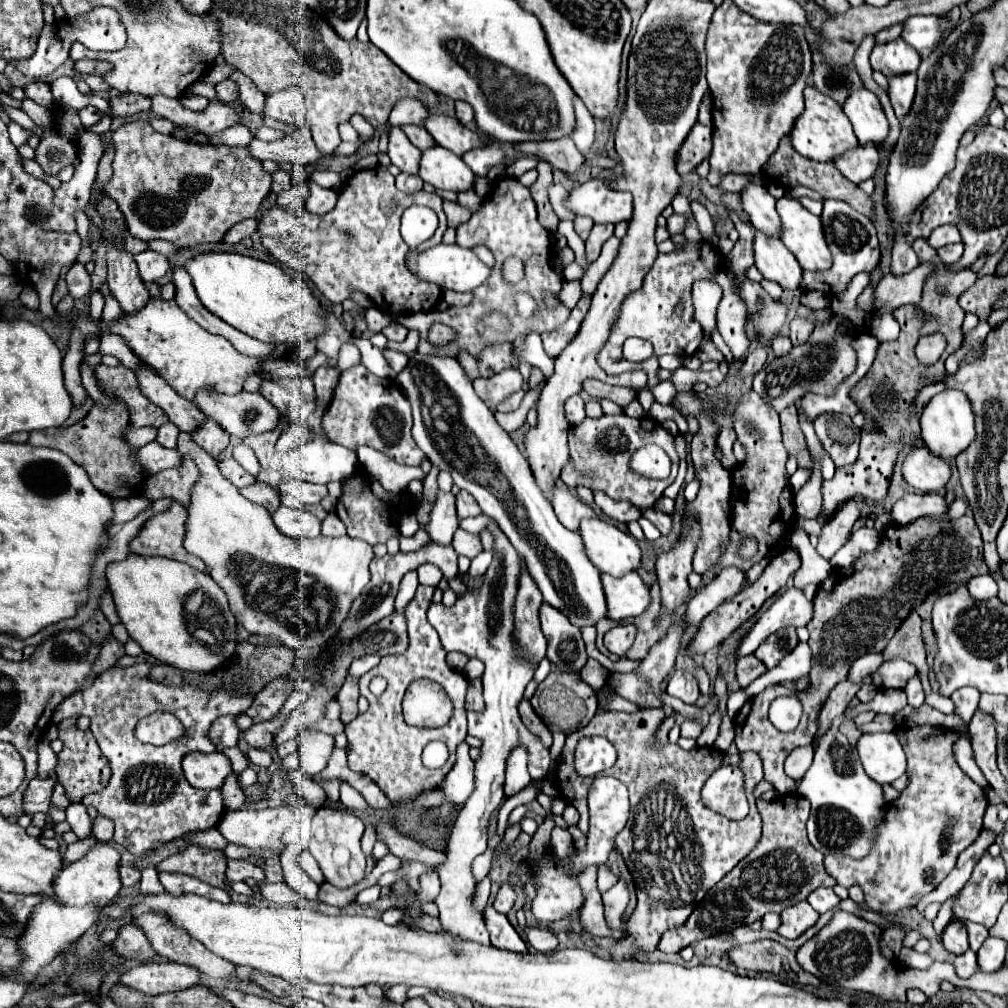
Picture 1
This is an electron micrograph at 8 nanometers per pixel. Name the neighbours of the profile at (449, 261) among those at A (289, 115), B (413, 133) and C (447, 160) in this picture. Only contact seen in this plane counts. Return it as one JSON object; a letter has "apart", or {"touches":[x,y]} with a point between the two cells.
{"A":"apart","B":"apart","C":"apart"}

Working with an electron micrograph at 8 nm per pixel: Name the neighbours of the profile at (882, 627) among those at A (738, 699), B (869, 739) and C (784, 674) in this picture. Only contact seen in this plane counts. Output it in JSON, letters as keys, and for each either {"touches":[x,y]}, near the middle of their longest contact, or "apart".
{"A":{"touches":[740,707]},"B":"apart","C":{"touches":[811,658]}}

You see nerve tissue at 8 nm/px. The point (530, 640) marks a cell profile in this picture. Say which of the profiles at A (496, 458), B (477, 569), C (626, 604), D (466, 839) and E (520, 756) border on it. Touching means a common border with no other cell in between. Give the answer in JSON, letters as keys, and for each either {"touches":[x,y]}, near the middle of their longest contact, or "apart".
{"A":{"touches":[534,582]},"B":"apart","C":"apart","D":{"touches":[514,622]},"E":"apart"}

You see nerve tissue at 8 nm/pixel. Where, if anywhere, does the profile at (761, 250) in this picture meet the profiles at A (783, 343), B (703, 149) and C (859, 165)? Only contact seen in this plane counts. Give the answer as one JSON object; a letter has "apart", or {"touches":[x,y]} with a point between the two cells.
{"A":"apart","B":"apart","C":"apart"}

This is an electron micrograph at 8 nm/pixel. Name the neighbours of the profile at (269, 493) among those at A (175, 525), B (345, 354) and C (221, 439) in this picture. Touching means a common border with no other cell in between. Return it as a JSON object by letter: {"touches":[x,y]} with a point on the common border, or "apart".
{"A":"apart","B":"apart","C":"apart"}

